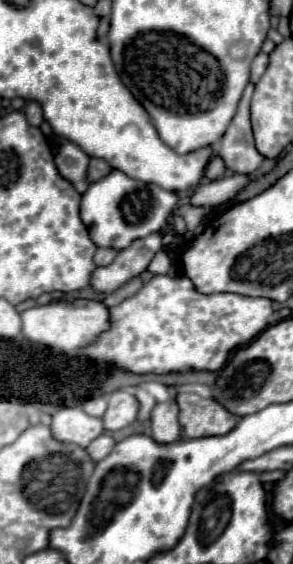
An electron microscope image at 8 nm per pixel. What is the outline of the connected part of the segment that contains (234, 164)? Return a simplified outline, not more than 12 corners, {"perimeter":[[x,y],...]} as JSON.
{"perimeter":[[249,83],[217,149],[235,173],[253,173],[263,155],[253,145]]}

